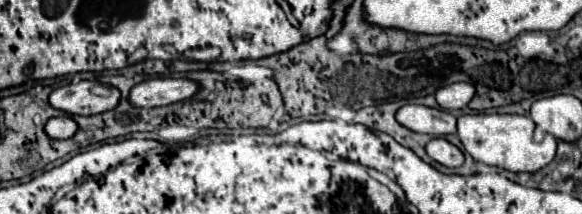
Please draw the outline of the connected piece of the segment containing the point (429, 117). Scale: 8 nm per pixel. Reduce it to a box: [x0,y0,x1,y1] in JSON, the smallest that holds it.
[396,105,456,137]

